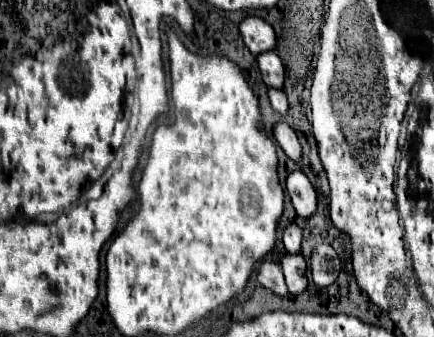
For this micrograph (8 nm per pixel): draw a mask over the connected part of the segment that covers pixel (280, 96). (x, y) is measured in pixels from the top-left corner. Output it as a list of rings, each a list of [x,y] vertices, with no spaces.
[[[268,89],[268,97],[270,97],[270,105],[276,113],[280,115],[286,115],[288,111],[288,99],[286,99],[286,93],[282,89]]]

